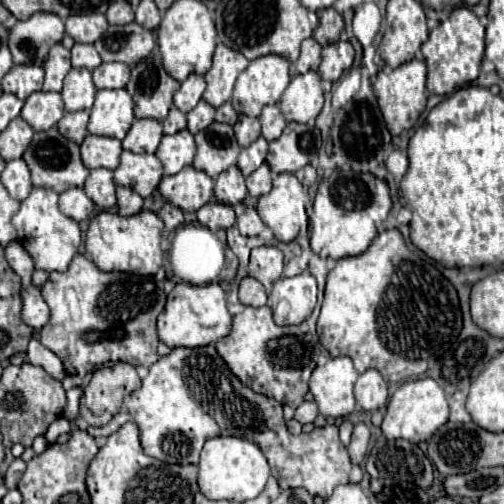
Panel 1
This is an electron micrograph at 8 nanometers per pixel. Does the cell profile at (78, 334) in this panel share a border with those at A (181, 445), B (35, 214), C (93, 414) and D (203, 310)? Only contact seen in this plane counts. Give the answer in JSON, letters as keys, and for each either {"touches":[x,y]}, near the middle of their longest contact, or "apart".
{"A":{"touches":[152,363]},"B":{"touches":[67,266]},"C":{"touches":[130,364]},"D":{"touches":[157,318]}}

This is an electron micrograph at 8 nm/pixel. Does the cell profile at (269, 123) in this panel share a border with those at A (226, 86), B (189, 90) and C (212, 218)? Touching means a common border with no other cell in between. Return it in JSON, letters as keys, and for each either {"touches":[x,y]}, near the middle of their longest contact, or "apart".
{"A":"apart","B":"apart","C":"apart"}

